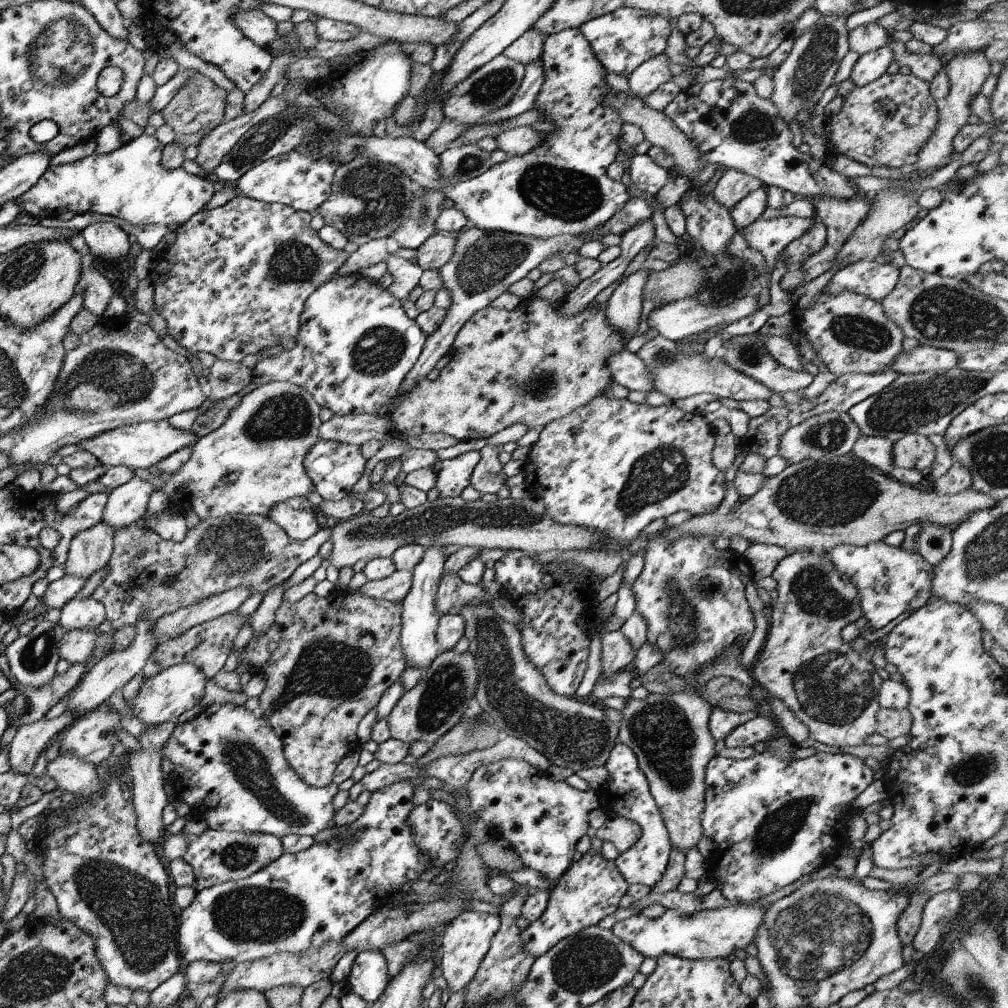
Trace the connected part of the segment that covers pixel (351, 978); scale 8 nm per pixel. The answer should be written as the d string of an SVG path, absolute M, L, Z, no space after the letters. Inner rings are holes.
M379 951L358 952L345 980L346 992L351 991L367 1004L373 1003L390 980L384 956Z

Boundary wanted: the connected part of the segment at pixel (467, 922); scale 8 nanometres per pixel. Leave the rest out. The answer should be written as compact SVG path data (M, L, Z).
M461 911L459 915L444 924L441 932L441 960L439 969L444 982L444 988L451 993L461 991L462 988L473 978L478 964L484 958L489 948L493 933L499 926L498 915L490 915L479 911Z

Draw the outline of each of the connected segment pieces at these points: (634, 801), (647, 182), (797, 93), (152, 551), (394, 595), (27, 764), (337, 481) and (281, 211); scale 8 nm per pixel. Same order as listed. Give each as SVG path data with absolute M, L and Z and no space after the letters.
M615 740L604 767L607 782L595 790L600 800L599 807L607 819L625 817L636 822L641 830L641 836L625 852L618 853L614 865L628 885L642 884L651 889L662 877L668 863L671 846L668 832L633 751Z
M639 149L630 160L629 178L637 192L654 194L668 181L668 172L655 164L643 149Z
M820 15L809 30L793 38L790 52L773 72L773 88L769 100L787 126L789 120L797 122L794 117L798 110L806 110L809 116L810 108L817 104L823 90L830 86L839 61L848 51L845 20L845 15Z
M225 515L219 518L208 518L205 520L199 520L199 522L192 526L185 533L185 536L180 541L163 540L159 535L156 535L151 530L145 530L147 528L141 528L137 525L130 525L125 527L120 531L117 531L113 535L112 553L110 554L109 560L107 561L106 567L109 570L106 575L101 580L101 588L97 586L93 592L91 592L90 597L95 599L98 603L104 606L105 613L105 627L116 631L121 627L133 627L138 621L154 621L164 614L173 612L178 608L183 608L205 597L210 597L211 595L218 595L219 593L228 591L229 589L234 589L235 587L245 587L248 589L248 594L252 595L256 592L265 593L268 588L274 587L279 583L282 583L292 572L299 566L302 562L309 560L312 556L317 554L319 546L321 543L328 540L330 535L329 529L319 529L313 536L306 538L305 540L298 541L295 539L290 539L282 528L279 528L272 520L269 520L263 515Z
M395 570L389 576L374 581L367 581L357 591L347 590L347 593L361 593L374 599L389 602L401 602L412 583L412 572Z
M65 711L51 721L43 722L39 719L37 722L17 727L8 752L10 770L20 775L29 775L35 758L46 748L53 734L66 724L72 723L79 715L83 713Z
M318 439L309 447L309 450L306 450L302 458L302 465L313 485L313 490L322 500L335 501L346 498L353 488L353 484L363 474L365 461L359 452L359 446Z
M237 194L224 205L210 211L197 211L192 214L182 225L176 229L175 239L172 244L158 252L154 257L151 268L151 276L157 276L157 284L154 284L153 302L157 314L160 314L166 324L166 334L170 334L173 340L185 348L189 353L209 352L219 360L240 361L247 354L256 354L262 348L265 354L267 349L275 351L278 346L279 336L290 336L296 339L299 328L299 315L304 307L305 299L322 284L331 279L335 271L347 260L349 254L343 249L337 250L325 244L317 233L309 227L312 214L307 211L296 211L281 203L266 203Z

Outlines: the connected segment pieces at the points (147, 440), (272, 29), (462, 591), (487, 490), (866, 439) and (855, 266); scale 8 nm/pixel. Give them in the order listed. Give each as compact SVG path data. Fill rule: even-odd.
M163 419L160 421L147 421L134 425L117 427L89 441L80 441L79 444L81 444L85 451L96 456L101 465L104 464L111 467L115 465L125 465L132 469L148 469L171 453L183 447L192 446L197 439L197 436L195 436L191 430L179 430Z
M259 10L238 13L234 17L234 25L260 47L279 38L276 33L277 23Z
M456 574L441 576L434 596L436 613L440 617L449 612L449 608L460 608L472 598L481 598L486 604L493 599L481 587L464 583Z
M486 444L479 451L480 461L470 474L470 485L481 494L495 494L505 481L498 454L502 445Z
M860 434L854 440L850 454L878 472L889 475L889 472L894 467L891 449L892 442L885 437Z
M861 259L835 272L825 290L832 295L851 291L880 302L893 290L899 273L900 269L895 265Z

